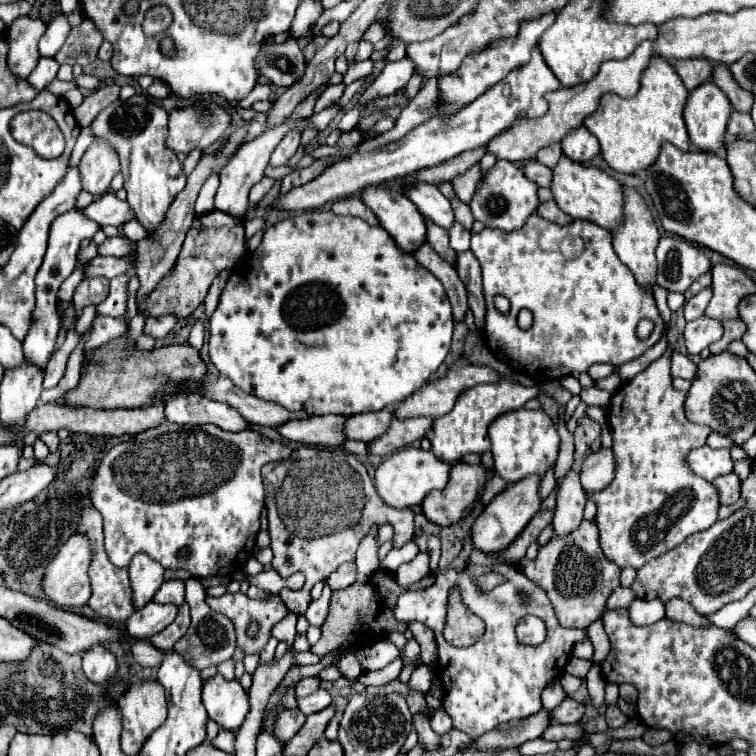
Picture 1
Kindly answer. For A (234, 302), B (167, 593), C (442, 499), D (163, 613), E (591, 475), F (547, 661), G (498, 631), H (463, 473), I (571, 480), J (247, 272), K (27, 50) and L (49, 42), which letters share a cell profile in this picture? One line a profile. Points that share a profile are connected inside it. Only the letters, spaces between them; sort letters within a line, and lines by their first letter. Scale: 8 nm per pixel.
A J
B
C H
D
E
F G
I
K
L

